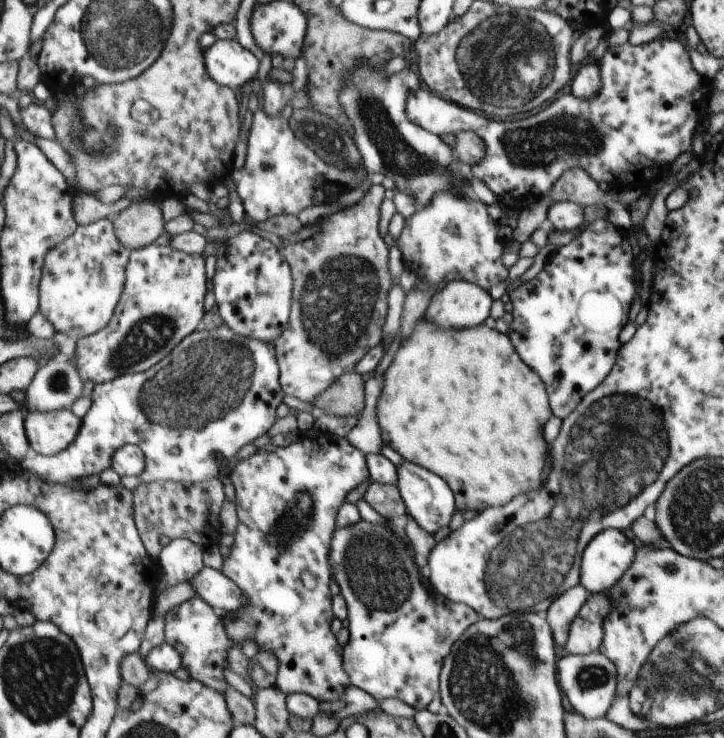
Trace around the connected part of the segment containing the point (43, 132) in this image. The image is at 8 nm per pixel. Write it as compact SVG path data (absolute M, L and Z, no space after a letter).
M34 101L20 110L21 121L32 135L47 140L59 140L59 129L55 126L55 117L42 102Z

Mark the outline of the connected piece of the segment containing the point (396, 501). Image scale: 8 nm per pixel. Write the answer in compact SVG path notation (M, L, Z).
M371 481L362 498L380 515L380 519L383 517L388 522L406 513L399 490L395 486Z

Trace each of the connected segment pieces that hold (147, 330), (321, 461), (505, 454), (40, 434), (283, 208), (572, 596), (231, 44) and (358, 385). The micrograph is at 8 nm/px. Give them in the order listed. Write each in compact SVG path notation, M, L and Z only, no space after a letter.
M149 244L131 252L127 269L126 286L117 306L112 322L97 334L80 339L76 343L73 364L77 366L81 379L91 380L94 385L111 382L121 374L138 374L153 368L157 362L167 358L185 336L193 334L205 317L207 298L207 262L201 254L190 254L175 250L173 246Z
M346 436L333 438L326 444L304 438L285 448L266 444L247 460L237 462L231 472L240 524L231 554L224 560L221 571L243 590L249 606L246 612L233 613L235 620L228 624L229 635L236 645L254 642L259 650L277 656L280 670L276 686L285 695L305 693L322 702L350 698L349 674L343 666L343 646L331 630L337 617L333 612L331 580L334 573L330 554L338 530L339 510L349 491L367 480L366 459L361 451L349 444Z
M424 319L417 320L411 332L413 334L407 336L407 342L400 343L396 350L391 368L383 376L383 388L375 404L375 418L381 432L382 444L397 452L403 461L417 464L443 479L451 488L460 512L475 510L478 513L489 507L505 505L521 492L537 490L541 486L541 472L547 456L547 446L541 436L541 428L549 420L549 416L552 416L552 412L544 382L541 382L536 372L519 358L507 334L500 334L497 330L485 326L484 323L481 326L463 328L463 330L449 330L449 328L445 330L445 328L437 328L437 324L433 326L433 322Z
M70 409L55 410L55 412L31 412L26 418L26 430L33 453L57 455L71 446L79 430L83 426L83 417L78 418Z
M287 106L279 116L272 116L264 110L258 110L254 113L250 136L248 138L245 164L232 175L236 191L244 205L245 214L250 216L258 224L263 220L268 220L268 218L280 216L281 214L297 216L299 212L310 206L333 204L343 194L347 194L350 190L356 189L365 180L365 176L367 176L362 166L341 170L339 166L327 164L323 158L315 154L291 129L291 109L291 106Z
M580 583L575 584L575 586L566 589L565 593L561 594L547 608L545 616L558 646L565 645L569 626L572 625L573 618L576 618L577 610L580 610L581 606L584 605L588 594Z
M219 40L204 50L205 66L213 81L236 90L259 78L259 58L239 40Z
M350 371L317 398L318 408L329 416L360 416L363 411L363 380Z

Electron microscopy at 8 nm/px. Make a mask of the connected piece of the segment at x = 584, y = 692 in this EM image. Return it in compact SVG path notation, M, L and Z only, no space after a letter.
M598 651L587 655L562 655L557 662L557 678L567 707L585 719L604 719L616 694L616 666Z

